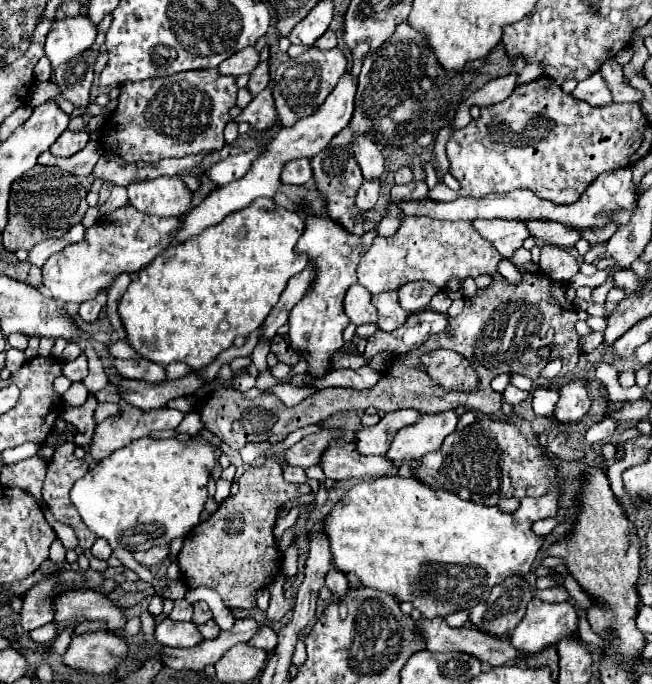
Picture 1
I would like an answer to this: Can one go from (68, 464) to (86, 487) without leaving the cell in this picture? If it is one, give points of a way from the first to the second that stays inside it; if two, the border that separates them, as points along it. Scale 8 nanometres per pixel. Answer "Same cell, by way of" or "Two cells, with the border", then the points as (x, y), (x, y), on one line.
Two cells, with the border (89, 469), (84, 477), (74, 483), (69, 496), (76, 509), (78, 509), (82, 521), (94, 535), (97, 535), (97, 538)

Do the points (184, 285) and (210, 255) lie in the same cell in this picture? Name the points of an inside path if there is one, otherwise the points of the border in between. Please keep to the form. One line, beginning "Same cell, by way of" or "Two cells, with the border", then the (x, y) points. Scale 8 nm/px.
Same cell, by way of (193, 272)

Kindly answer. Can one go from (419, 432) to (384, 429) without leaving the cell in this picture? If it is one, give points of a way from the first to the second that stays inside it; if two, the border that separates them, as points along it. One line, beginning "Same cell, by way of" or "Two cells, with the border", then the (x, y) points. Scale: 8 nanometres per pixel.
Two cells, with the border (386, 456), (394, 437), (404, 427), (409, 427), (411, 424), (420, 421), (423, 414)

